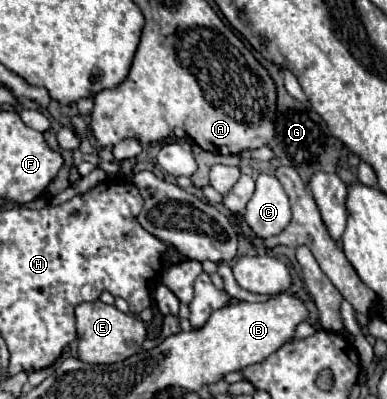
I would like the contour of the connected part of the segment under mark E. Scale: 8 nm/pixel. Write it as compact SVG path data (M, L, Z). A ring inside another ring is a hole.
M101 300L83 302L75 308L77 334L79 334L79 360L89 364L115 364L141 350L145 340L145 324L135 314L125 314L115 306L103 304Z

